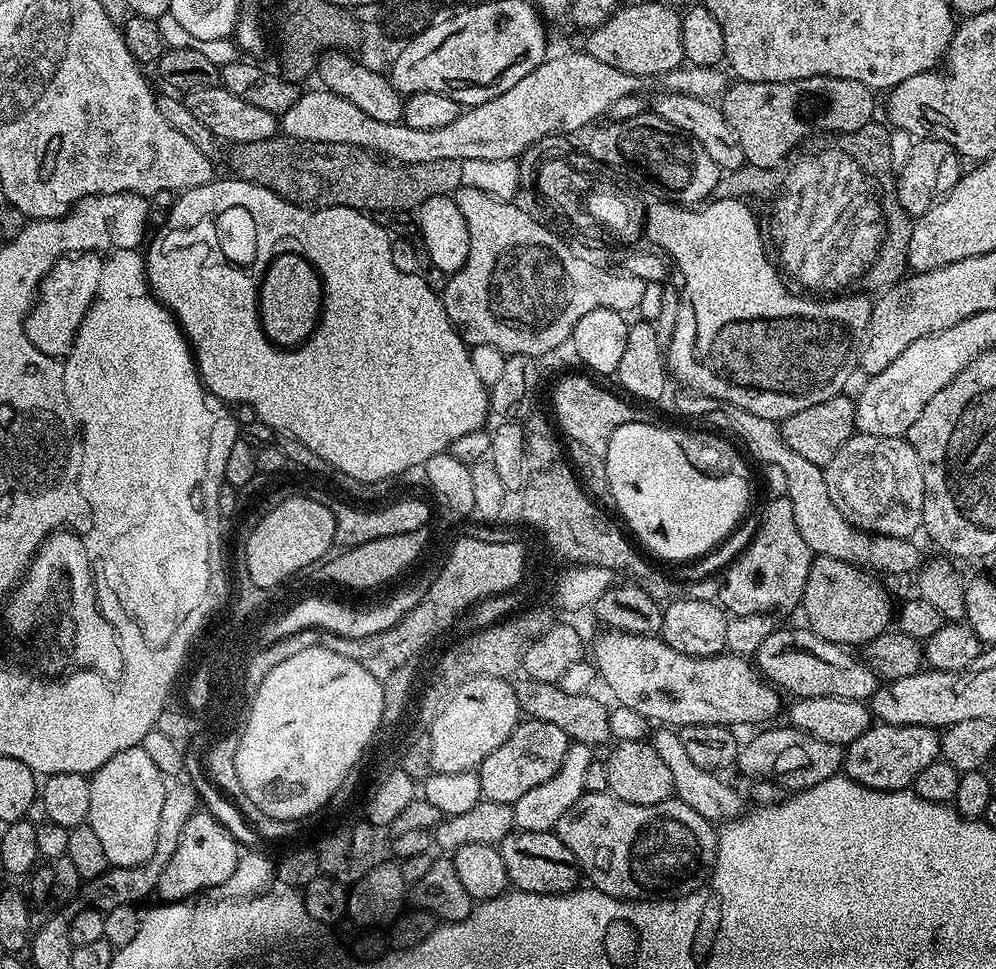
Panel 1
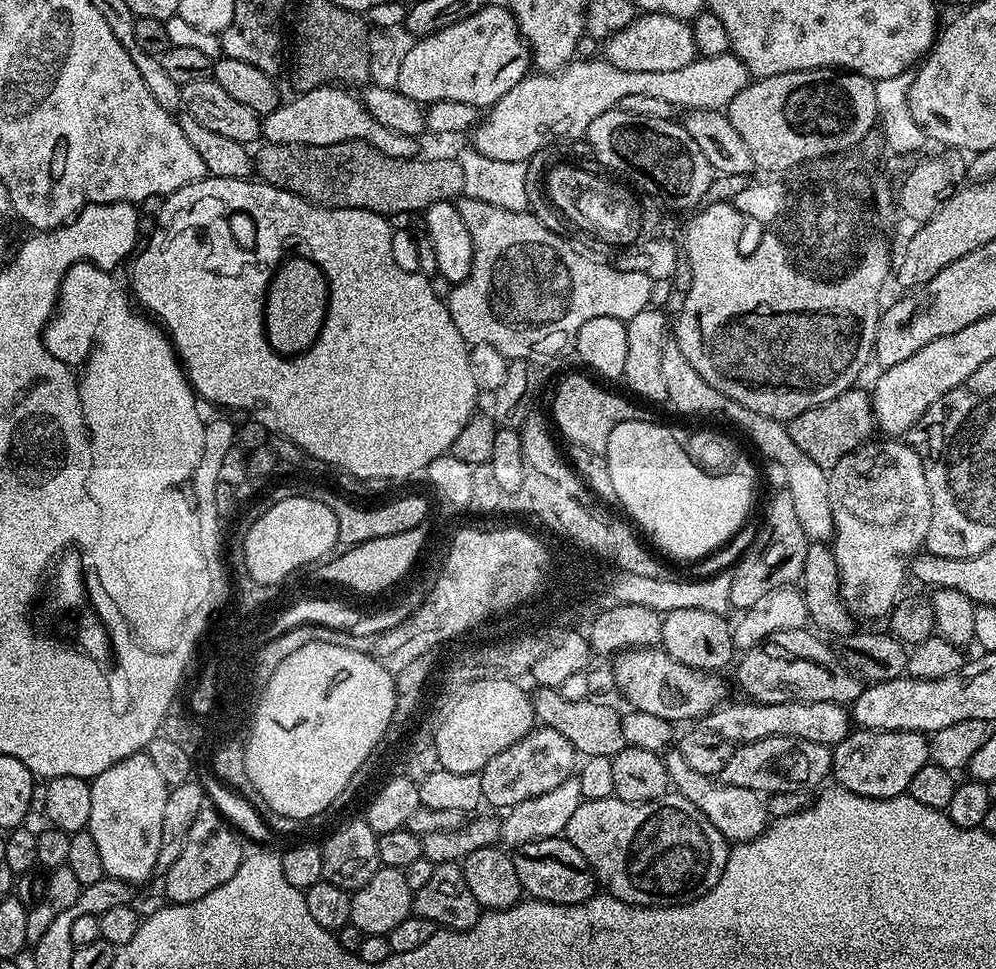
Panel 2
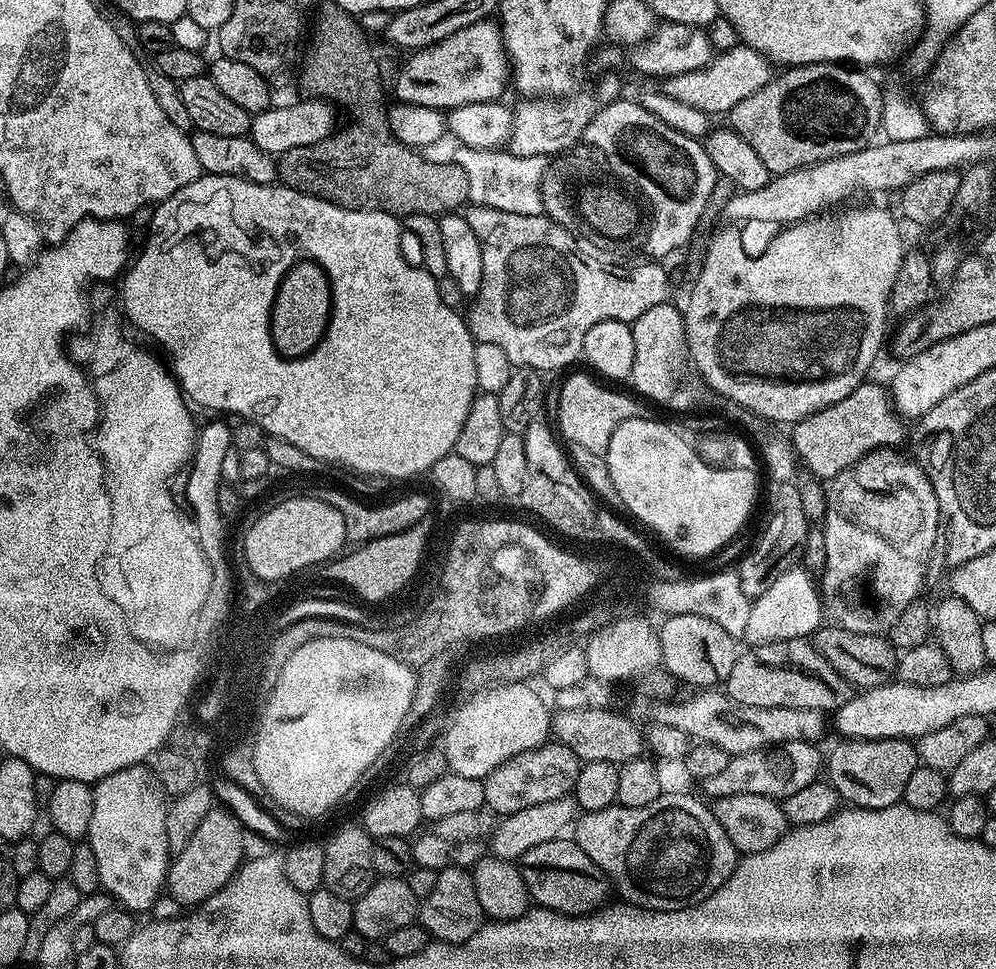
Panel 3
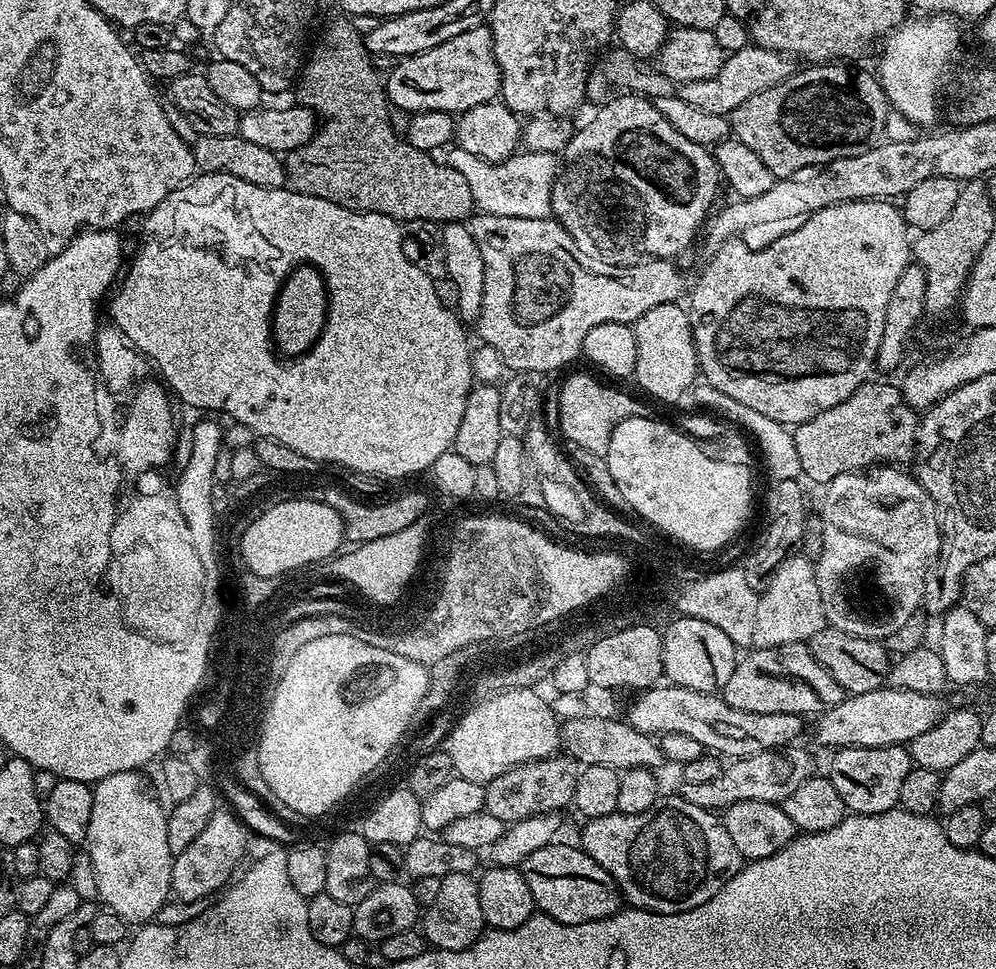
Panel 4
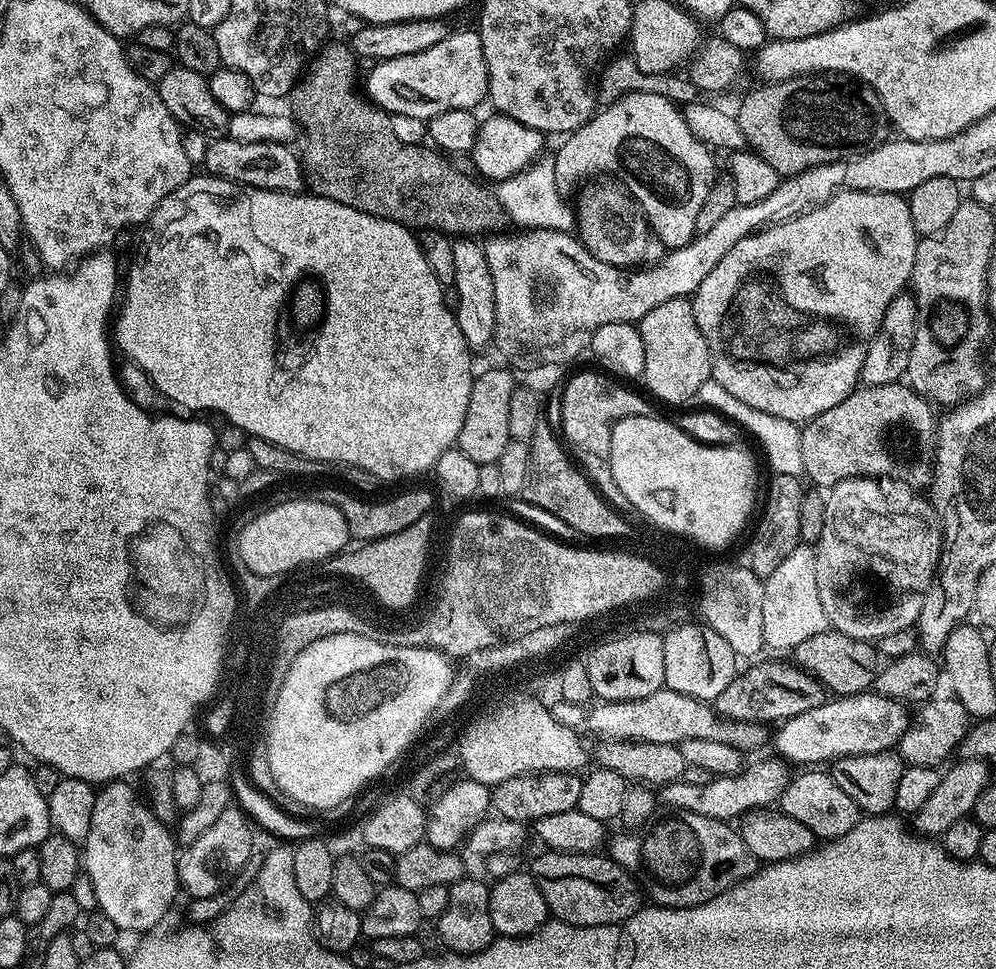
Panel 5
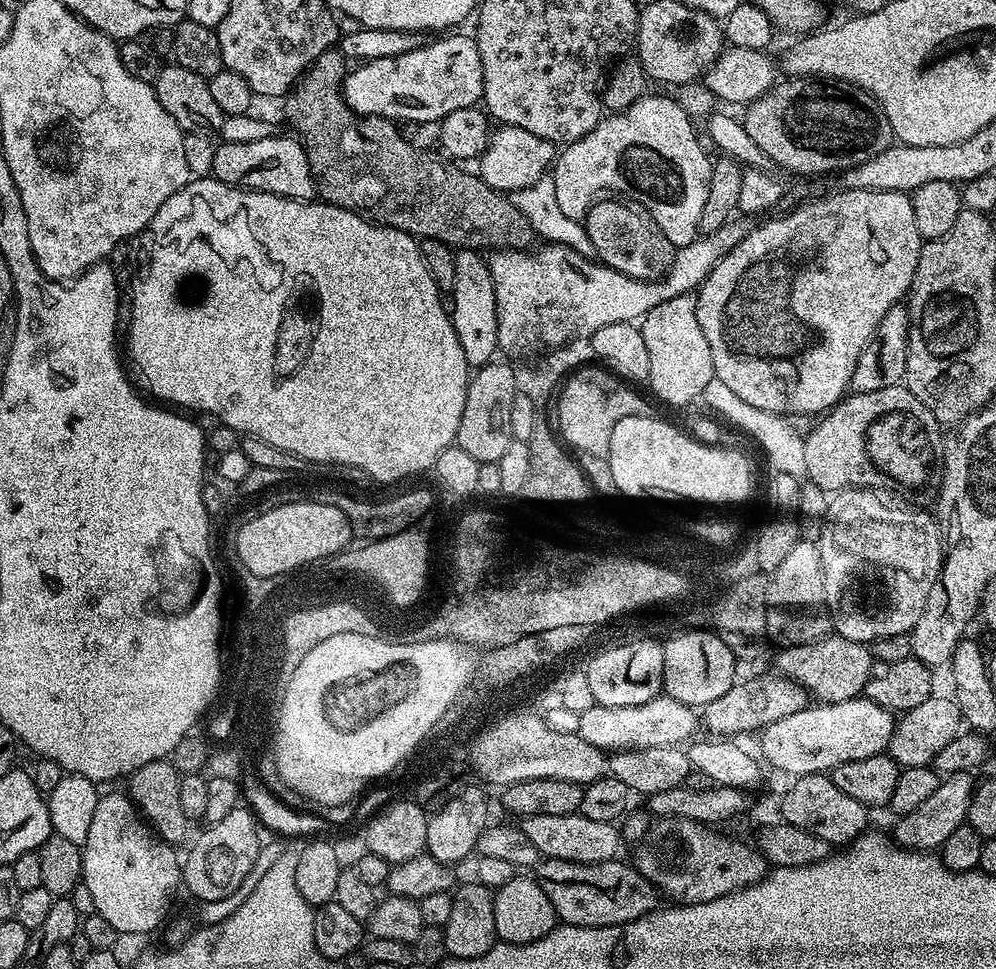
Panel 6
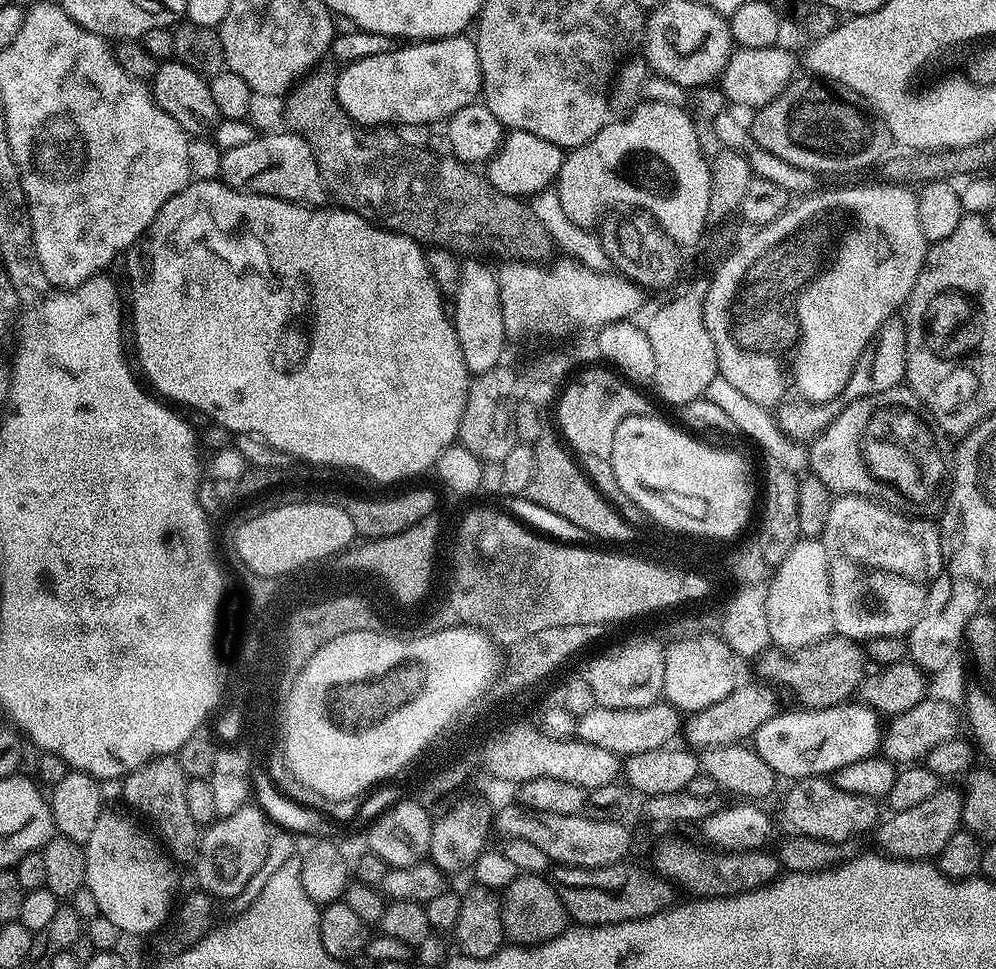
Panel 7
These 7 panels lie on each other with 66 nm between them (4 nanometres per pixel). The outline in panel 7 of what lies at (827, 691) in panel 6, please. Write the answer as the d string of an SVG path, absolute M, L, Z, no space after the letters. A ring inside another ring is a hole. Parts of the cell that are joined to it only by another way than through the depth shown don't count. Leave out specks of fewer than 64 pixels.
M833 634L817 644L805 648L778 648L769 646L754 660L756 672L765 685L773 689L785 688L792 692L797 705L805 709L829 708L835 704L843 704L848 696L859 689L866 675L866 657L863 647L857 641Z

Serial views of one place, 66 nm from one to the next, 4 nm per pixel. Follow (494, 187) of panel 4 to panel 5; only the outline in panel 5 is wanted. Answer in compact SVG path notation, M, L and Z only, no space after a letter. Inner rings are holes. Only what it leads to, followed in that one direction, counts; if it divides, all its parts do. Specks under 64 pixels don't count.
M541 155L532 161L527 168L510 178L499 181L494 188L494 197L500 204L500 209L504 211L505 217L509 221L513 220L513 225L521 229L541 228L542 230L554 230L555 232L572 232L574 228L574 208L571 203L558 190L558 182L554 182L554 162L552 156Z

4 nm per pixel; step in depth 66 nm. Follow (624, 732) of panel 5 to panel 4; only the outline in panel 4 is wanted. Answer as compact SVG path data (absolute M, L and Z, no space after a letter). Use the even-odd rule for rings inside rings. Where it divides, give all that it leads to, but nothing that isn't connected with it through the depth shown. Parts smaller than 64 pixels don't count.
M671 682L665 685L665 688L653 686L641 691L637 695L640 697L629 706L626 719L634 730L653 738L661 734L686 734L686 738L694 738L694 742L701 744L709 753L728 756L724 758L739 758L786 748L799 741L796 739L804 732L805 717L785 712L753 714L751 710L734 710L734 706L725 702L723 695L715 692L677 688Z

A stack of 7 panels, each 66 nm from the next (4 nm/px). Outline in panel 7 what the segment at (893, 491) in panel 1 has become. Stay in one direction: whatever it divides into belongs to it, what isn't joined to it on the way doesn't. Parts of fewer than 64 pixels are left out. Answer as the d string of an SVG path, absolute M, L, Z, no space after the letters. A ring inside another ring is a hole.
M853 494L851 496L837 496L830 506L830 514L826 517L826 530L823 537L826 546L826 558L830 562L830 606L834 610L835 631L857 642L866 642L870 638L879 636L902 636L907 637L908 632L918 622L920 616L925 615L924 603L928 600L928 587L936 580L936 575L941 575L946 564L946 552L940 549L940 532L928 520L903 520L896 512L867 500L864 496Z

